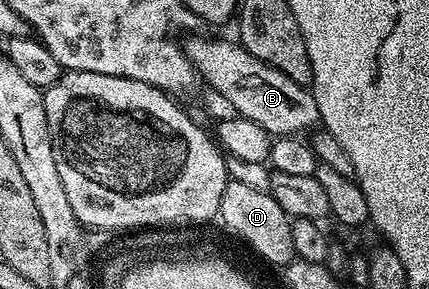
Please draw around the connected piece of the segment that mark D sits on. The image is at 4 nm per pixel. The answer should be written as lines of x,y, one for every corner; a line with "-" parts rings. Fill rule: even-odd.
228,180
225,195
221,195
221,207
218,220
231,233
236,233
253,252
264,257
271,265
286,267
289,262
296,260
293,247
292,218
281,211
281,203
273,199
269,191
259,191
248,184

